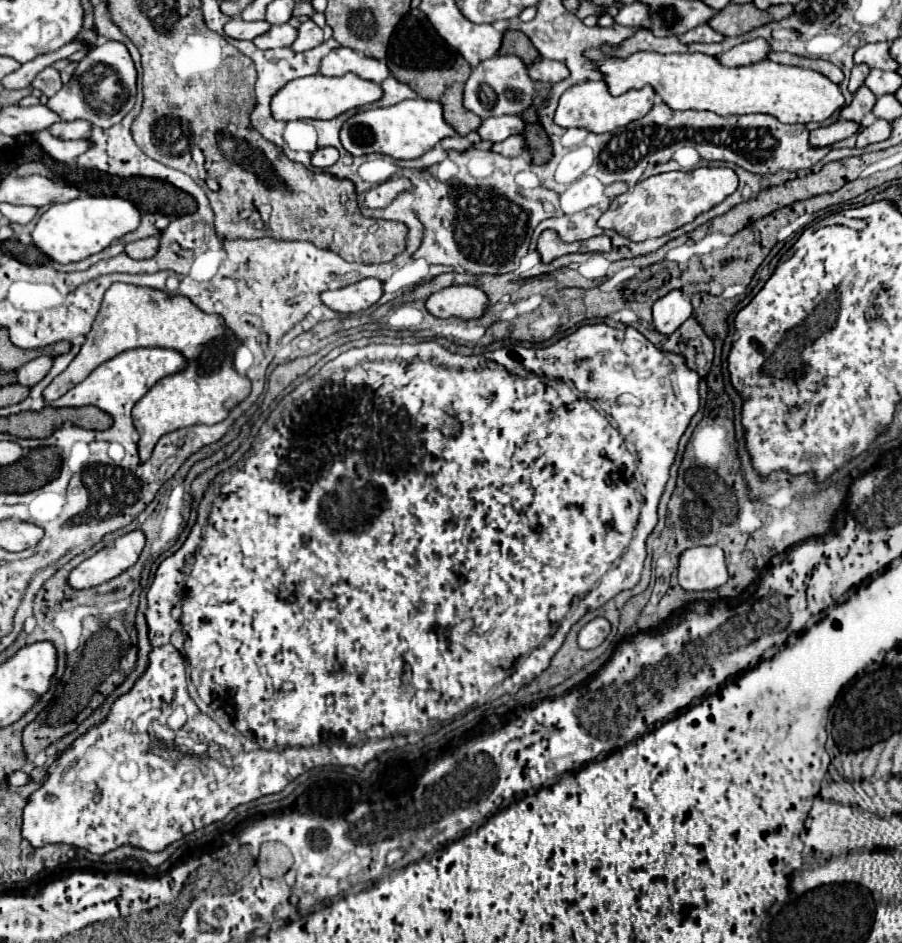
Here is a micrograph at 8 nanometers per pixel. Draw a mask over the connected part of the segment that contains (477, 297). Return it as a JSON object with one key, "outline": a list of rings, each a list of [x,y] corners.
{"outline":[[[453,285],[433,293],[427,299],[427,311],[439,319],[479,319],[485,315],[489,299],[485,291],[475,285]]]}

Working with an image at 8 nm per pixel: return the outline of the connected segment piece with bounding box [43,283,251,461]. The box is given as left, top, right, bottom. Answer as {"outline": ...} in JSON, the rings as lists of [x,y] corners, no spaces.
{"outline":[[[113,283],[103,297],[101,309],[79,355],[61,375],[51,381],[51,385],[43,391],[43,397],[47,401],[63,397],[69,389],[87,379],[95,367],[119,355],[119,351],[138,347],[181,351],[191,367],[187,367],[181,375],[161,379],[133,407],[133,423],[141,435],[139,457],[145,461],[151,457],[157,441],[163,435],[191,425],[215,425],[223,421],[235,405],[247,399],[251,393],[251,383],[233,367],[235,349],[239,345],[241,341],[227,325],[223,327],[223,319],[219,315],[203,313],[183,295],[167,295],[165,291],[151,287]]]}

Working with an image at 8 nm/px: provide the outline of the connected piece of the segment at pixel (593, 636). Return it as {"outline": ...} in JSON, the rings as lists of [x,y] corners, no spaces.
{"outline":[[[597,617],[597,619],[589,621],[581,629],[581,633],[579,633],[579,647],[581,649],[595,649],[607,639],[609,633],[611,633],[611,623],[605,617]]]}

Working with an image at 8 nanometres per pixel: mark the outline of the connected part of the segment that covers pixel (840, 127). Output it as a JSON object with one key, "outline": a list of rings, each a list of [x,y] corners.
{"outline":[[[839,119],[839,121],[835,121],[835,123],[831,123],[831,125],[813,129],[809,143],[811,143],[813,147],[825,147],[825,145],[833,145],[833,143],[837,143],[837,141],[841,141],[841,139],[847,139],[847,137],[851,137],[851,135],[857,133],[857,131],[859,131],[859,123]]]}

